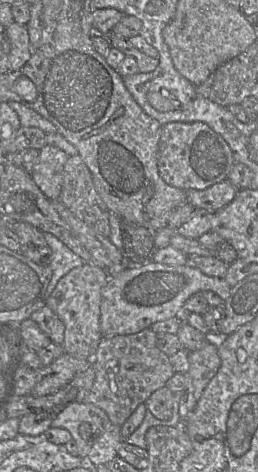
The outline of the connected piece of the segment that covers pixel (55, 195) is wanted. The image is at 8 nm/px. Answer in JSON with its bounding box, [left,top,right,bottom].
[31,145,69,200]

